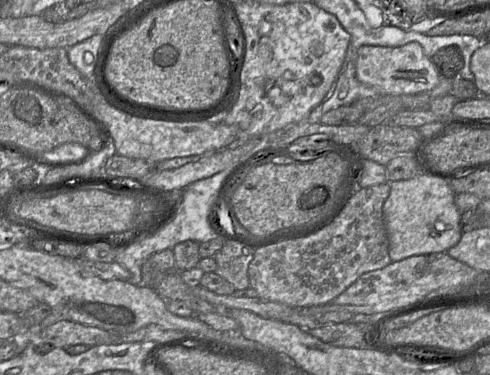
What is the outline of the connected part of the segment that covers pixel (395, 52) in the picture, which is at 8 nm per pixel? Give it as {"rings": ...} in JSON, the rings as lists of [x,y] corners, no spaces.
{"rings":[[[415,42],[399,47],[361,46],[357,51],[356,77],[364,85],[374,88],[378,94],[386,95],[429,92],[440,82],[436,67]]]}

